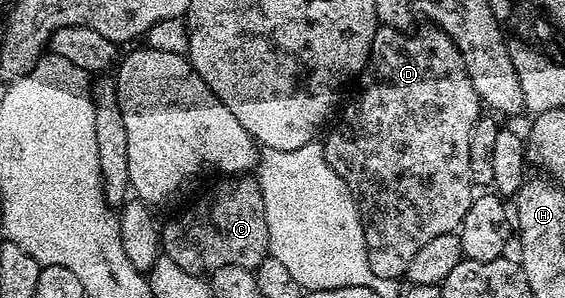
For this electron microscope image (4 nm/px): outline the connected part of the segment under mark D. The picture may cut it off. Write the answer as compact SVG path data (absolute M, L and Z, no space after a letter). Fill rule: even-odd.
M431 25L421 26L411 33L399 27L377 26L368 54L368 63L358 76L359 83L356 96L349 101L348 108L344 111L344 120L329 133L328 139L323 140L324 152L330 169L334 169L338 177L342 177L360 208L360 224L364 230L364 244L368 250L370 269L374 269L374 273L383 279L399 280L407 272L410 261L414 261L414 253L418 253L422 245L434 241L434 237L459 232L462 217L466 217L466 209L470 209L474 198L474 184L470 173L470 129L474 129L474 125L482 118L482 104L478 93L474 93L472 79L462 61L462 53L445 31Z

